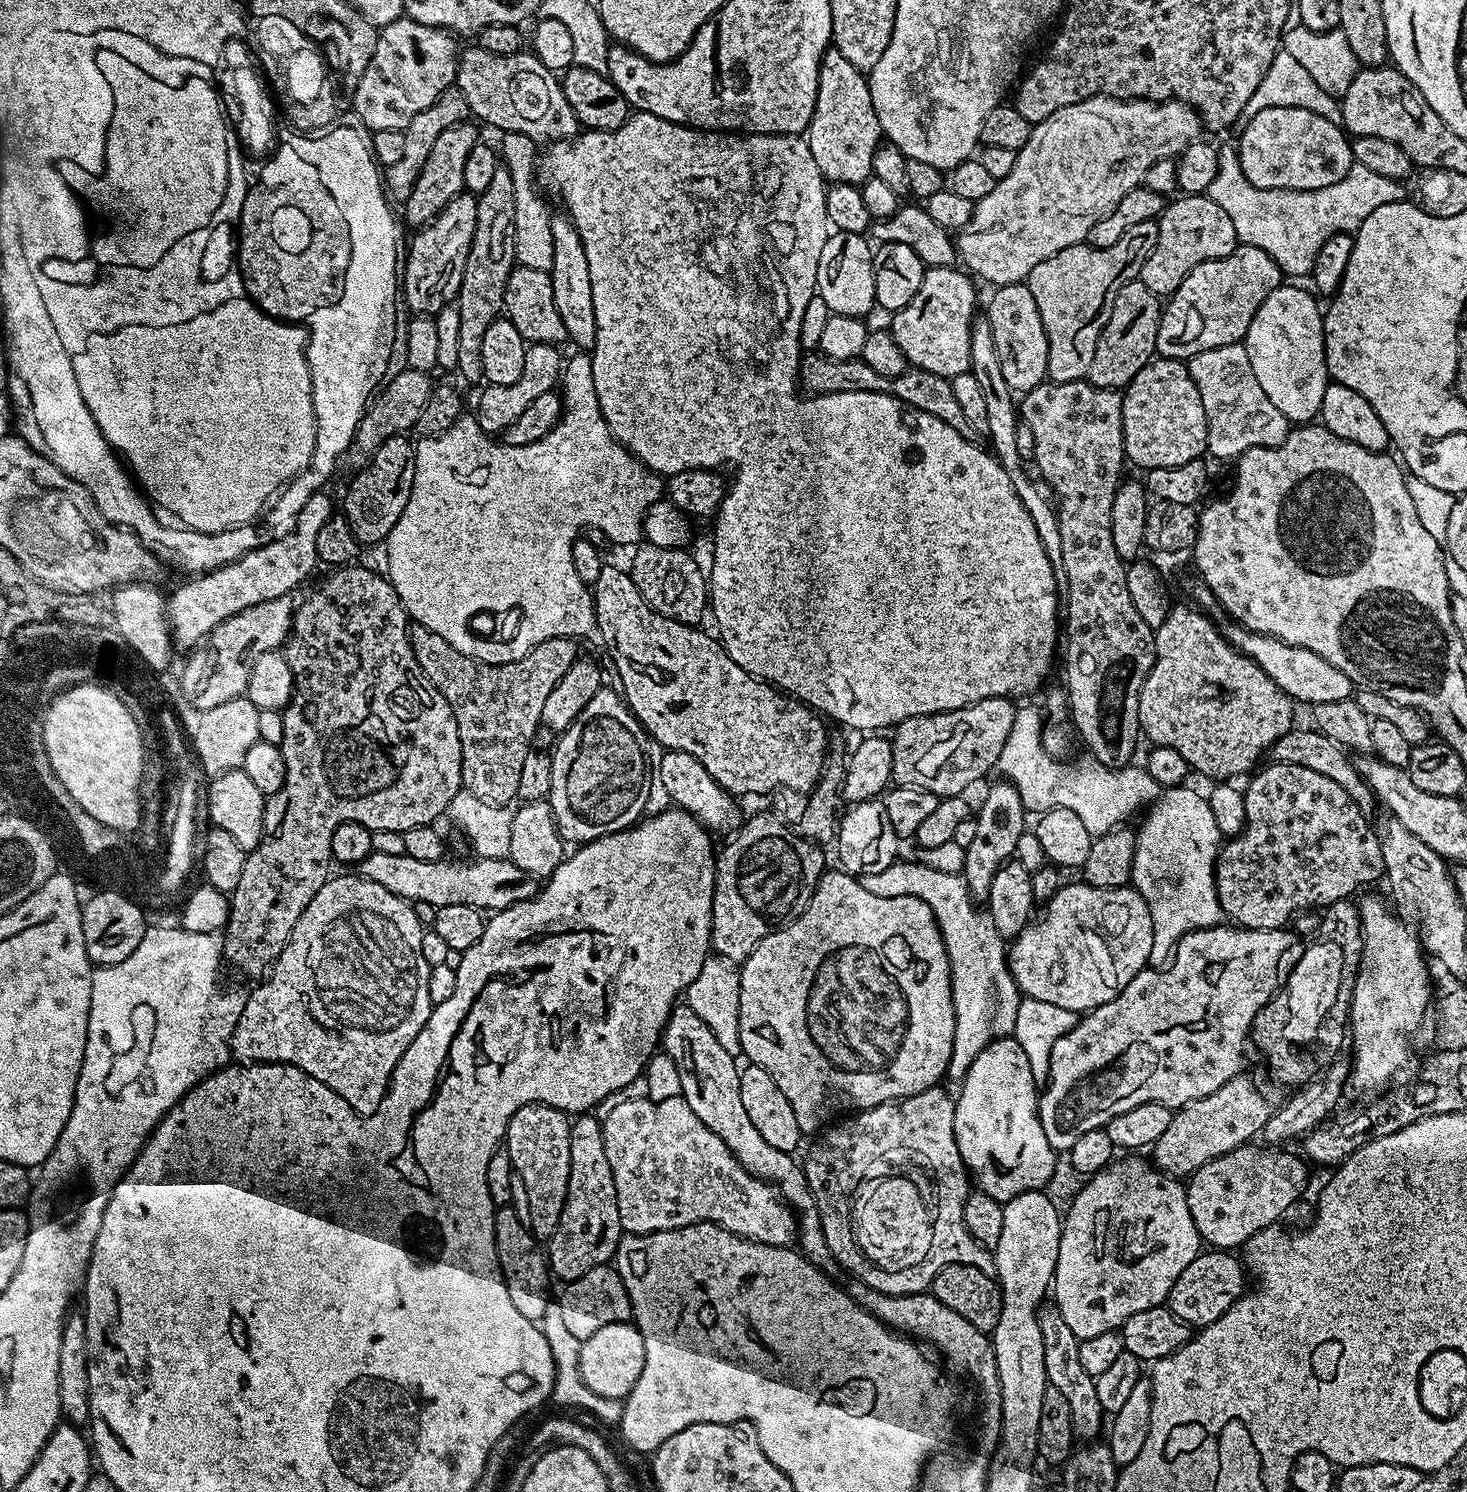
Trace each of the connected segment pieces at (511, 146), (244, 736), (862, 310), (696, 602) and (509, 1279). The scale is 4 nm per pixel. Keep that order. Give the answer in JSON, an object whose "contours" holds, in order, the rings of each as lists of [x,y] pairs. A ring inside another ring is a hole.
{"contours":[[[[505,132],[502,139],[504,141],[498,144],[498,152],[502,157],[503,167],[510,170],[510,178],[514,180],[515,209],[517,211],[514,216],[515,263],[525,268],[551,273],[554,262],[554,242],[550,238],[552,216],[544,213],[543,198],[545,199],[545,197],[538,191],[536,183],[537,143],[522,133]]],[[[247,695],[238,698],[230,698],[230,702],[222,702],[222,706],[214,706],[210,710],[199,713],[195,718],[196,729],[192,732],[192,744],[190,740],[190,748],[192,746],[195,759],[198,761],[200,768],[204,770],[209,777],[219,776],[222,772],[235,772],[243,769],[246,762],[246,754],[250,750],[250,746],[254,746],[260,741],[258,734],[258,714],[260,711],[254,706],[254,702],[250,702]]],[[[837,231],[829,235],[826,246],[822,246],[822,258],[818,258],[816,295],[822,298],[822,302],[826,302],[831,315],[864,318],[871,308],[877,307],[874,294],[873,251],[873,245],[867,235]]],[[[644,542],[635,549],[632,556],[630,575],[638,594],[658,614],[676,620],[679,624],[699,625],[710,608],[710,584],[706,572],[685,549],[666,549]],[[641,547],[641,548],[640,548]],[[640,548],[640,549],[639,549]]],[[[511,1206],[497,1207],[494,1218],[494,1246],[506,1282],[506,1290],[510,1290],[510,1302],[514,1302],[514,1307],[517,1308],[518,1314],[522,1314],[522,1318],[538,1322],[546,1314],[550,1303],[548,1257],[541,1241],[532,1235],[532,1229],[520,1221]]]]}

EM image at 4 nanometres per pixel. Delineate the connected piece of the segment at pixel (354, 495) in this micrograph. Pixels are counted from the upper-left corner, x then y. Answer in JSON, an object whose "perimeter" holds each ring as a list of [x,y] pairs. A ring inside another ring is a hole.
{"perimeter":[[[407,435],[386,438],[386,442],[378,446],[367,464],[357,471],[360,473],[353,478],[352,485],[344,496],[342,514],[350,524],[350,530],[354,530],[356,540],[361,546],[383,545],[390,530],[398,526],[398,518],[402,518],[402,510],[406,510],[406,502],[410,502],[414,486],[416,445],[408,439]]]}

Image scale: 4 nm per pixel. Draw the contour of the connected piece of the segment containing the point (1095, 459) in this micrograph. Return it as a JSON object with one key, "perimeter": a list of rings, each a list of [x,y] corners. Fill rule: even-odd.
{"perimeter":[[[1087,379],[1083,380],[1075,380],[1074,382],[1058,382],[1057,384],[1051,382],[1045,382],[1043,384],[1039,384],[1037,388],[1034,390],[1030,390],[1029,392],[1023,393],[1022,399],[1018,404],[1018,411],[1020,414],[1021,421],[1026,426],[1030,426],[1031,433],[1034,434],[1034,454],[1032,455],[1032,460],[1034,461],[1034,465],[1036,464],[1036,468],[1040,471],[1039,479],[1043,481],[1045,485],[1046,483],[1052,487],[1052,492],[1050,491],[1051,499],[1054,501],[1054,507],[1056,509],[1056,517],[1058,518],[1058,530],[1062,534],[1062,566],[1064,567],[1064,571],[1062,573],[1062,584],[1068,587],[1068,625],[1063,625],[1062,632],[1068,635],[1068,645],[1063,645],[1062,648],[1062,656],[1064,652],[1064,680],[1063,683],[1066,685],[1066,708],[1070,713],[1070,720],[1072,716],[1072,724],[1076,727],[1076,732],[1078,735],[1084,739],[1084,744],[1089,748],[1092,753],[1090,753],[1091,759],[1096,760],[1099,764],[1103,764],[1105,768],[1127,768],[1129,765],[1133,763],[1132,755],[1136,752],[1136,739],[1141,739],[1142,733],[1140,731],[1140,719],[1138,718],[1138,694],[1142,690],[1142,682],[1146,682],[1146,678],[1150,674],[1150,670],[1154,666],[1154,662],[1156,661],[1156,638],[1154,635],[1154,629],[1150,626],[1146,626],[1146,621],[1143,620],[1141,616],[1138,614],[1138,610],[1134,606],[1134,602],[1130,598],[1130,589],[1126,587],[1126,574],[1128,573],[1128,569],[1126,567],[1126,561],[1122,559],[1122,557],[1118,554],[1118,550],[1114,550],[1114,537],[1110,534],[1110,510],[1114,506],[1114,494],[1120,489],[1120,485],[1122,483],[1122,475],[1120,476],[1120,471],[1123,470],[1124,464],[1126,465],[1126,457],[1124,454],[1124,431],[1122,430],[1122,402],[1124,401],[1123,395],[1117,389],[1114,388],[1099,388],[1098,386],[1094,386],[1093,384],[1089,384]]]}

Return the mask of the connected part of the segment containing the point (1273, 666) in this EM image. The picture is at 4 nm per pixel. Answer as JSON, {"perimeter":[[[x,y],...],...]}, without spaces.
{"perimeter":[[[1228,622],[1228,625],[1223,625],[1222,631],[1224,639],[1232,647],[1238,649],[1243,656],[1249,656],[1258,666],[1262,666],[1262,670],[1266,670],[1268,677],[1287,696],[1292,697],[1293,701],[1300,703],[1301,700],[1305,706],[1311,706],[1322,702],[1342,702],[1353,695],[1352,680],[1346,678],[1346,674],[1342,674],[1342,670],[1330,666],[1330,662],[1326,662],[1326,658],[1314,654],[1314,650],[1287,644],[1277,636],[1251,632],[1249,628],[1235,622]]]}

